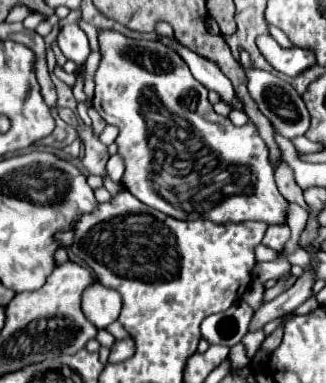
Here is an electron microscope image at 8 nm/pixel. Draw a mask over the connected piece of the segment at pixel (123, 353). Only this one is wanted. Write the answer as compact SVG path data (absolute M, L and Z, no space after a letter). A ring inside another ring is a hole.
M124 338L124 340L116 340L114 346L110 348L110 358L108 362L110 364L116 364L116 362L124 362L128 358L132 358L135 353L135 342L132 338Z

